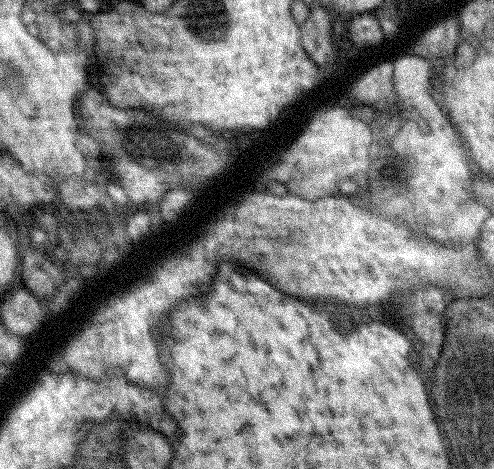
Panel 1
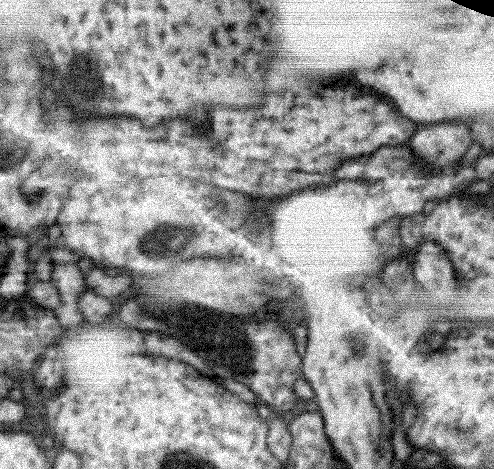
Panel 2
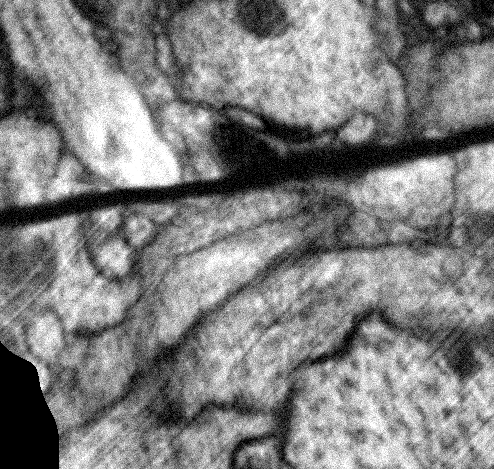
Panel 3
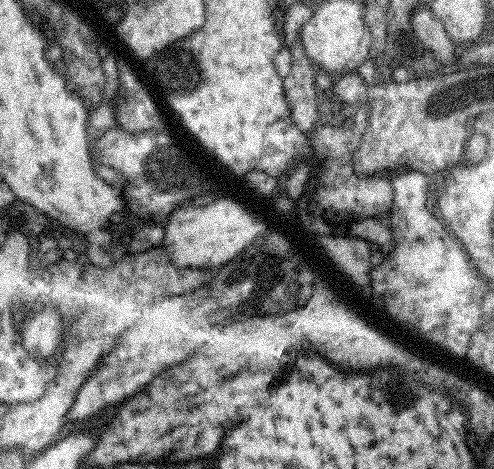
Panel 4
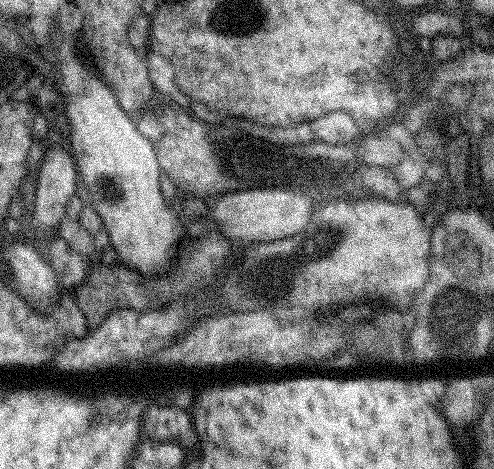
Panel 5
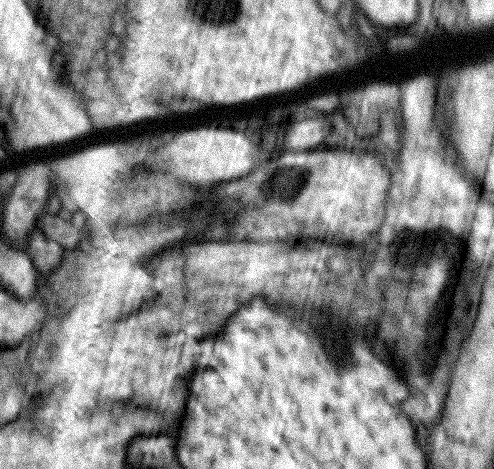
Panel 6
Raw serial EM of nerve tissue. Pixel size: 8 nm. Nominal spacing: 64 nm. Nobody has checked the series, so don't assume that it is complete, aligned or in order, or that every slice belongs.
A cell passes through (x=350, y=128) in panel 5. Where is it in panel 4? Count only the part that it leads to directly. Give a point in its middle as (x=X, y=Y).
(x=265, y=185)

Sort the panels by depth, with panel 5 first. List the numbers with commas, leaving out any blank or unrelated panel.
5, 2, 6, 3, 4, 1

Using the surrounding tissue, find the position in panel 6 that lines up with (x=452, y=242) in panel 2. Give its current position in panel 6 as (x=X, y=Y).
(x=0, y=299)

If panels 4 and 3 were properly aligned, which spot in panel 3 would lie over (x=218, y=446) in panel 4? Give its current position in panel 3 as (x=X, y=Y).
(x=294, y=387)

